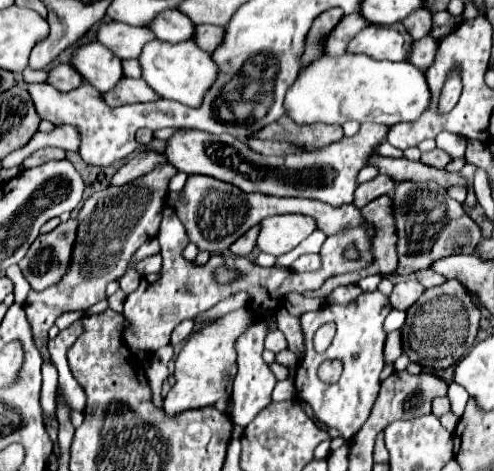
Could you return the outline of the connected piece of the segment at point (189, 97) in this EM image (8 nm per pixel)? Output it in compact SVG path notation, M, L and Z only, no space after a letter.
M153 39L147 43L139 55L139 65L143 69L143 79L151 89L171 101L179 101L185 105L199 105L207 87L215 83L217 77L217 65L213 63L211 55L207 51L201 51L191 39L183 43L163 43L159 39Z

